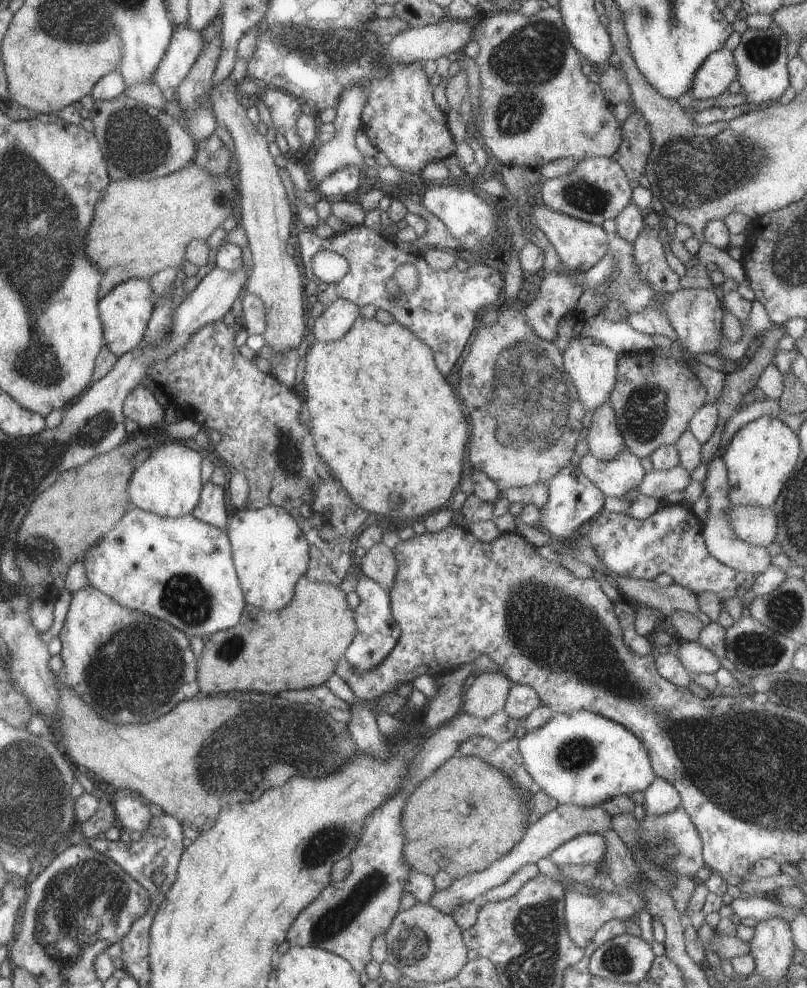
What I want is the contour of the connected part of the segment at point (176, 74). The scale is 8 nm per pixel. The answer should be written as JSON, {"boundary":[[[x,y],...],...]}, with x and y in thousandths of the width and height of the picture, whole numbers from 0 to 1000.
{"boundary":[[[219,27],[202,64],[195,68],[193,76],[188,77],[190,85],[202,91],[218,90],[239,69],[252,46],[247,31]]]}

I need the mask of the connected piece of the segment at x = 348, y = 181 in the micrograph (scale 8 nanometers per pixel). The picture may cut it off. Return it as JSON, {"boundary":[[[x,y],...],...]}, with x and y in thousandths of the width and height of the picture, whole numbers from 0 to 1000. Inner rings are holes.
{"boundary":[[[426,168],[398,181],[390,192],[397,199],[425,200],[428,196],[437,194],[437,192],[447,187],[445,175],[446,171],[442,169]]]}

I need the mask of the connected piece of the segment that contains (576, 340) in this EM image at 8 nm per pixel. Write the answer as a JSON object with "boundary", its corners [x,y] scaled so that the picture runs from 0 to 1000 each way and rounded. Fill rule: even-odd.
{"boundary":[[[717,338],[705,343],[701,352],[695,357],[698,372],[711,389],[724,415],[735,415],[746,407],[752,406],[762,389],[766,359],[743,346]]]}

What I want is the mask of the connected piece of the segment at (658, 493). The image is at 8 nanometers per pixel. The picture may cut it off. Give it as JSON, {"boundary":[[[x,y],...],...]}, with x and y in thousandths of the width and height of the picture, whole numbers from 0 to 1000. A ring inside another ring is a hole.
{"boundary":[[[841,470],[833,475],[814,475],[799,479],[788,492],[791,500],[805,502],[822,508],[822,504],[831,498],[848,496],[854,490],[853,478]]]}

